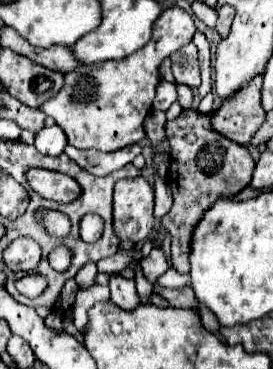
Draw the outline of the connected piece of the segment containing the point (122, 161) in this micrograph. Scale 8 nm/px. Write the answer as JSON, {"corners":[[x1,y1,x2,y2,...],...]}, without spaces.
{"corners":[[132,144,132,146,124,146,120,150,114,152,100,152,100,150,80,150,74,146,66,146,66,154,82,168,86,168,88,172,92,172,94,176,106,176,114,170,120,170,122,166,126,166,128,162,132,162,138,154,140,154,140,146]]}

